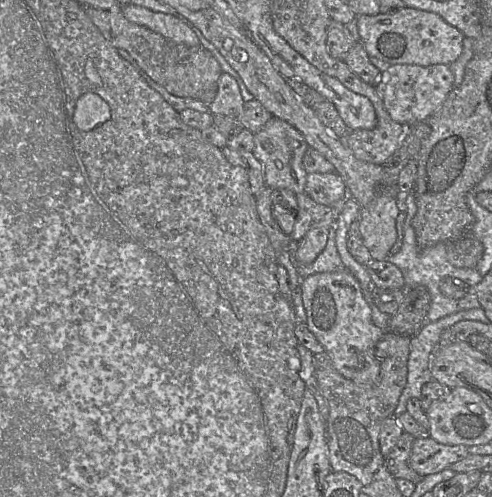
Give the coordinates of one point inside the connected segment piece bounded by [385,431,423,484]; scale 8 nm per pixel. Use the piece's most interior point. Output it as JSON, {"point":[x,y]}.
{"point":[397,460]}

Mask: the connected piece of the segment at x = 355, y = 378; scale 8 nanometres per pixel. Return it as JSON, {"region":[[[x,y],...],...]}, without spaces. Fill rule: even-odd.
{"region":[[[345,268],[335,272],[310,275],[301,280],[300,286],[308,329],[322,344],[334,368],[356,384],[374,383],[380,373],[380,361],[374,355],[374,349],[385,331],[389,330],[382,330],[373,324],[372,310],[364,299],[358,279]]]}

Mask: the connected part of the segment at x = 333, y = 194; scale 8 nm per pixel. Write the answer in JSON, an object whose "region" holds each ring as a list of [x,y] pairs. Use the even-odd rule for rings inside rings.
{"region":[[[336,172],[309,173],[305,192],[317,203],[331,206],[348,197],[347,187]]]}

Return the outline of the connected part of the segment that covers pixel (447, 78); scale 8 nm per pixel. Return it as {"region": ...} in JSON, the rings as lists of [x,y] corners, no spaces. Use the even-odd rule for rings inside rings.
{"region":[[[394,64],[381,72],[376,89],[391,118],[395,122],[409,127],[427,121],[442,106],[454,88],[453,83],[454,75],[449,65],[446,64],[429,66]]]}

